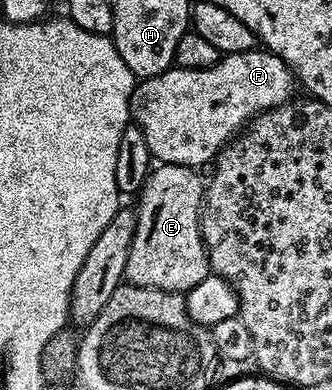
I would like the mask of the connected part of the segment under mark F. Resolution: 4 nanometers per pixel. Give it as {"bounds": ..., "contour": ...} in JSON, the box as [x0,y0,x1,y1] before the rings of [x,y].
{"bounds":[130,50,295,170],"contour":[[[255,50],[244,54],[223,55],[218,63],[207,68],[171,66],[166,72],[139,79],[132,90],[130,119],[140,134],[144,134],[144,142],[148,142],[151,157],[158,164],[179,164],[198,170],[201,164],[209,165],[260,113],[291,99],[295,95],[294,88],[294,73],[274,52]]]}

